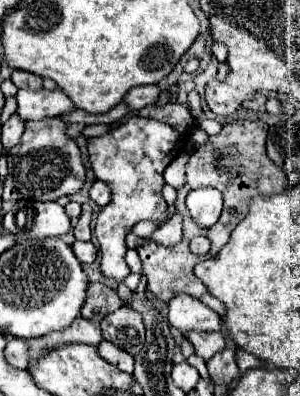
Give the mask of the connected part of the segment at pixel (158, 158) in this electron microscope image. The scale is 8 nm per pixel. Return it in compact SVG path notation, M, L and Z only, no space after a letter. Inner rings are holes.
M129 116L125 122L113 126L105 136L89 138L89 162L97 180L111 188L111 202L99 210L95 236L101 244L101 272L107 278L121 280L117 294L127 300L131 290L123 284L123 278L131 272L125 262L125 236L141 220L163 224L169 220L169 208L161 196L165 186L163 172L177 158L183 148L183 134L173 126L141 116Z

